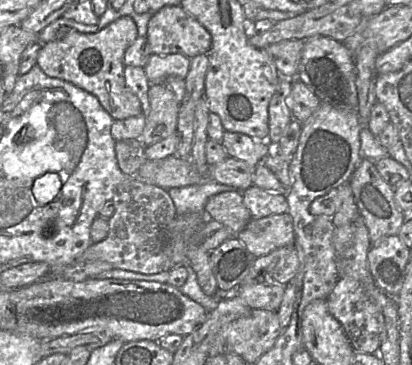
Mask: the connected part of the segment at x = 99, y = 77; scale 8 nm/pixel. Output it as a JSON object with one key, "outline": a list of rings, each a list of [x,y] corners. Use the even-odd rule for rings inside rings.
{"outline":[[[121,16],[96,33],[82,33],[68,26],[63,26],[58,33],[57,40],[41,44],[37,57],[37,65],[49,77],[70,82],[94,95],[114,120],[137,116],[142,113],[142,106],[137,96],[127,86],[124,76],[124,54],[137,37],[136,24],[129,16]]]}

